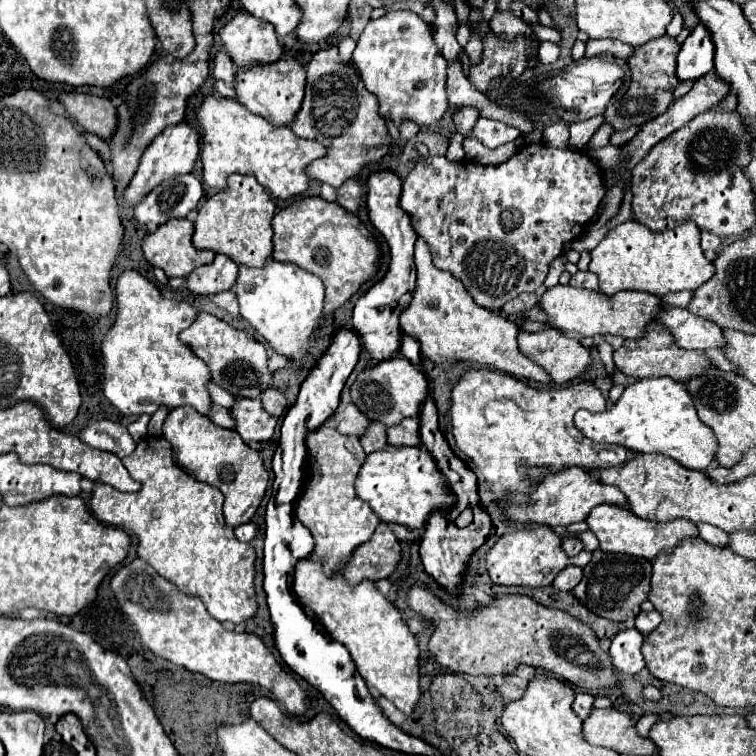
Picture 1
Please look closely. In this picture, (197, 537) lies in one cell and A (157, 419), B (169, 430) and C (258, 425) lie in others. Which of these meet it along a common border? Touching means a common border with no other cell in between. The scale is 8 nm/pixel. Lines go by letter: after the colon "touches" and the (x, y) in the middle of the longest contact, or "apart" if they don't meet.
A: touches (154, 436)
B: touches (199, 481)
C: apart

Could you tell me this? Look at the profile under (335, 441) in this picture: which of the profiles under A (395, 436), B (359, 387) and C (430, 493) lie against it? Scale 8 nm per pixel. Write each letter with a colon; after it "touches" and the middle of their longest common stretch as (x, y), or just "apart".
A: apart
B: apart
C: touches (360, 497)

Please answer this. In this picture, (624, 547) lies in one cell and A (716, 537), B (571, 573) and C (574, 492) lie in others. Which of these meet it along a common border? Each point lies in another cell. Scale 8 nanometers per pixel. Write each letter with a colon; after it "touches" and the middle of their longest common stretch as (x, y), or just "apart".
A: touches (698, 531)
B: apart
C: touches (606, 503)

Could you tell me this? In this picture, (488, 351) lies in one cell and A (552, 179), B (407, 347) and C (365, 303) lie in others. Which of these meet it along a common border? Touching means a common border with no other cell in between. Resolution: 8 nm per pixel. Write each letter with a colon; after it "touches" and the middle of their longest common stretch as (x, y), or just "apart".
A: touches (454, 277)
B: touches (417, 345)
C: touches (415, 286)

